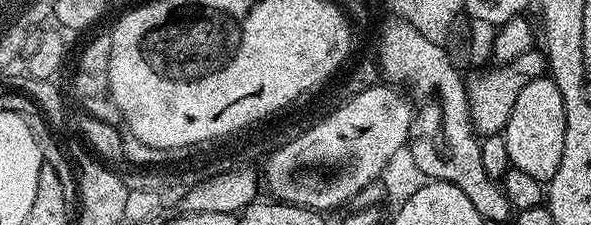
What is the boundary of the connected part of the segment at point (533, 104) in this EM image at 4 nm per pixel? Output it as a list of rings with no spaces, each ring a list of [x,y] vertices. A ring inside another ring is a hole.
[[[549,76],[533,80],[517,92],[513,112],[502,135],[510,165],[533,176],[533,180],[550,183],[561,164],[561,152],[565,152],[565,104],[561,100],[561,92],[557,92],[557,84],[553,84]]]

